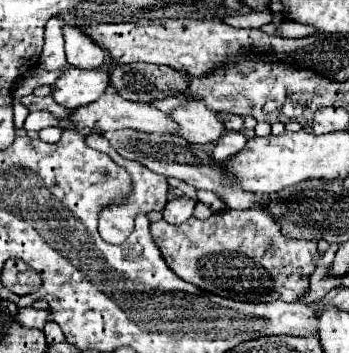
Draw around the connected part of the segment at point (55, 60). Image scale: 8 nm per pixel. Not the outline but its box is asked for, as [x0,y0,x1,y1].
[40,17,66,71]

